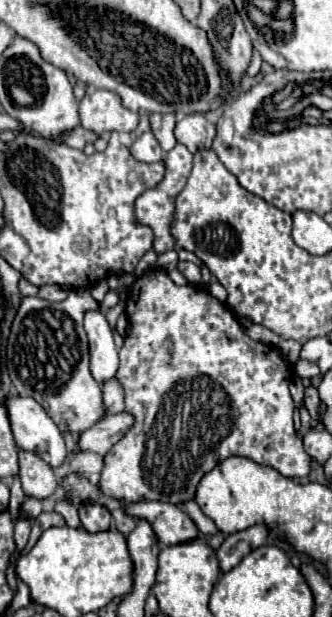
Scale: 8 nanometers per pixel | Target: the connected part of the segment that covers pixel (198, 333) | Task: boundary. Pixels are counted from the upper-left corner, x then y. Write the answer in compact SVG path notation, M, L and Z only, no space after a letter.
M149 270L145 274L141 274L133 286L129 288L129 296L127 296L127 304L125 304L125 312L129 318L129 334L125 338L123 348L119 350L119 370L117 370L117 380L123 384L125 388L125 410L131 412L135 416L135 424L133 428L107 452L105 456L105 466L101 470L101 482L99 488L107 498L119 500L119 502L143 502L143 500L159 500L159 502L171 502L171 504L183 504L185 500L191 500L195 496L195 486L199 484L201 476L209 470L213 470L215 464L219 464L221 460L229 458L229 456L245 456L251 458L259 464L271 466L275 470L279 470L283 476L287 478L303 478L309 474L309 464L311 458L309 454L303 450L303 442L297 436L295 428L293 428L293 400L289 394L289 382L291 382L291 366L287 360L281 358L281 354L277 352L277 348L267 346L263 342L251 340L241 322L233 316L233 312L229 310L229 306L225 302L219 302L217 298L213 298L207 290L203 290L201 286L177 286L173 284L173 280L167 276L165 270Z

